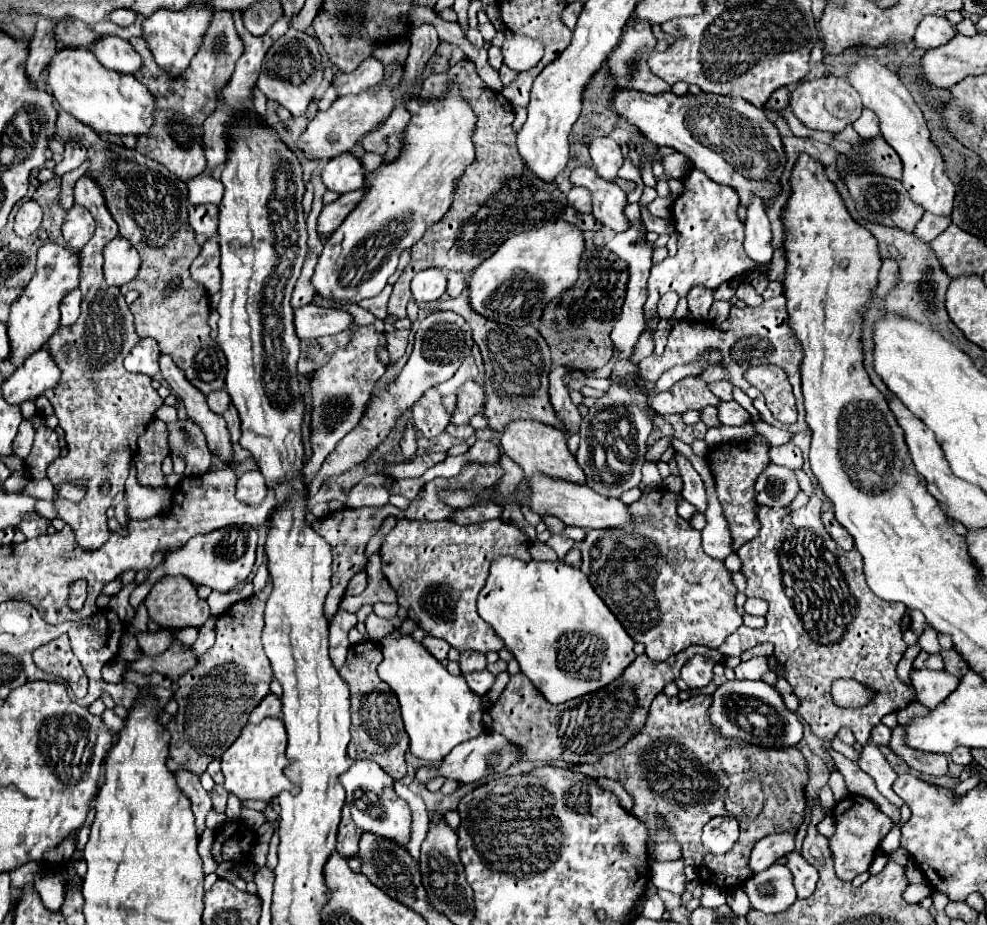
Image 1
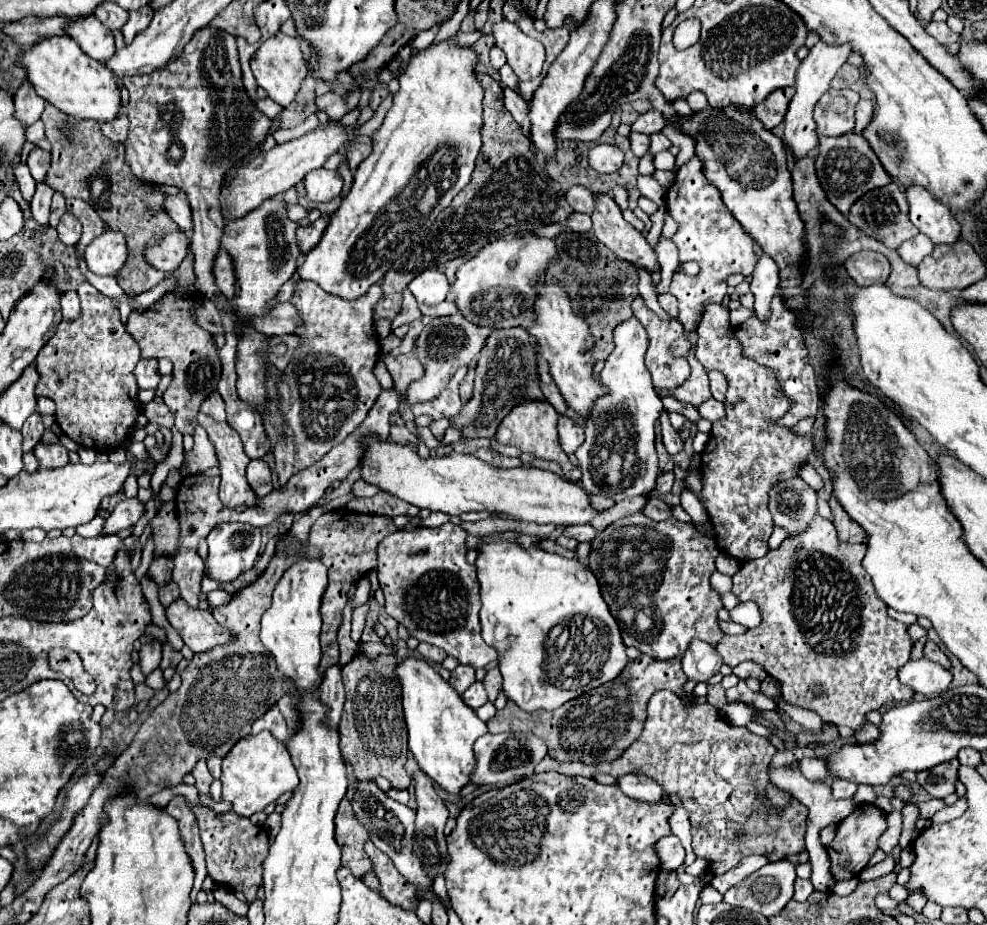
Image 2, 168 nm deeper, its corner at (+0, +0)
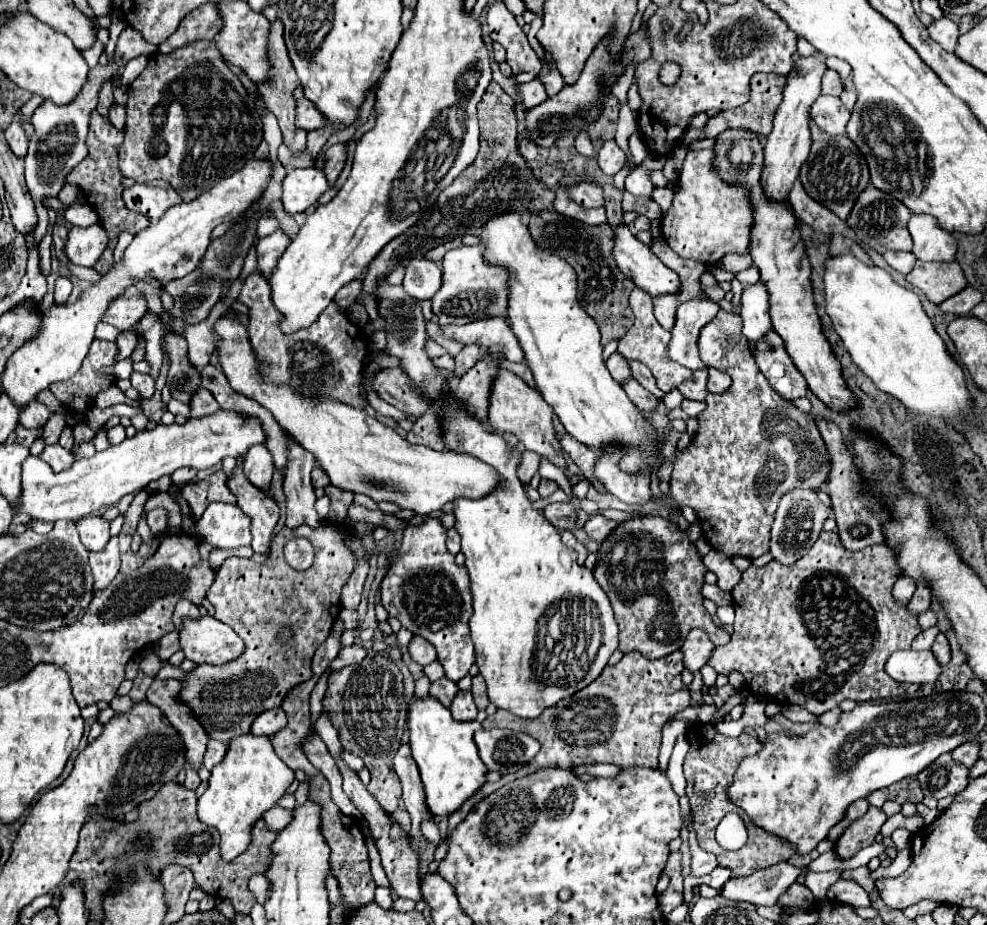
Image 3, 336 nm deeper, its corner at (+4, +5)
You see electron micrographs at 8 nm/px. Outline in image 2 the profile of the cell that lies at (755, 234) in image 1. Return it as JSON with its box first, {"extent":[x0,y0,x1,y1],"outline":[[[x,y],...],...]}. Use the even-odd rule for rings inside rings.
{"extent":[751,253,779,321],"outline":[[[761,253],[759,263],[753,271],[753,281],[751,281],[751,293],[755,295],[755,315],[765,321],[769,319],[769,303],[773,299],[773,295],[779,293],[777,285],[779,285],[779,273],[777,273],[777,265],[773,265],[773,259],[769,259],[767,255]]]}

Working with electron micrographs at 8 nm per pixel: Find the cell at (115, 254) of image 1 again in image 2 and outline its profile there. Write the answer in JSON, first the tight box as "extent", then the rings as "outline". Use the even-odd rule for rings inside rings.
{"extent":[85,229,125,275],"outline":[[[107,229],[85,247],[85,263],[95,275],[115,275],[123,267],[125,259],[125,237],[113,229]]]}

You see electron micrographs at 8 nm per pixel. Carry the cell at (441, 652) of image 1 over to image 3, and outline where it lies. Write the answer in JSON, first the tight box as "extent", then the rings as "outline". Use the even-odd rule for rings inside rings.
{"extent":[409,636,437,666],"outline":[[[413,636],[411,644],[409,644],[409,652],[411,652],[411,658],[413,658],[417,664],[421,664],[421,666],[425,666],[425,664],[429,664],[429,662],[433,662],[433,660],[437,658],[435,646],[433,646],[431,642],[425,642],[425,640],[419,638],[419,636]]]}

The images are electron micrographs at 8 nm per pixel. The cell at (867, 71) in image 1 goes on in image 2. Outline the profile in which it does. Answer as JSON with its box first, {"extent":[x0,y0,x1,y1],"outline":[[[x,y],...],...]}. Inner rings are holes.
{"extent":[907,187,959,247],"outline":[[[909,187],[907,201],[911,209],[909,221],[919,229],[919,233],[927,235],[935,247],[951,245],[959,239],[959,223],[929,191],[923,187]]]}

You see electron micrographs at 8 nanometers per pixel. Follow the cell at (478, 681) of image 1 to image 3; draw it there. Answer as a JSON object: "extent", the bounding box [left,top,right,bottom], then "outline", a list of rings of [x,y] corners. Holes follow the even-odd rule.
{"extent":[451,690,477,720],"outline":[[[463,690],[459,692],[453,702],[451,702],[451,714],[453,718],[457,720],[475,720],[477,716],[477,706],[475,706],[475,700],[473,700],[473,694],[471,690]]]}

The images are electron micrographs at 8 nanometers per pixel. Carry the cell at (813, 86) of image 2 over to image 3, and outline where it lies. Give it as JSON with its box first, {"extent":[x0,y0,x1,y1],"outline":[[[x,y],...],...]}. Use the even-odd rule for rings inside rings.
{"extent":[761,52,827,202],"outline":[[[815,52],[809,58],[799,58],[787,76],[787,84],[783,90],[783,102],[779,104],[779,110],[775,114],[773,130],[765,138],[765,170],[763,170],[761,182],[765,184],[765,192],[773,200],[779,200],[779,202],[787,200],[787,194],[799,176],[801,164],[809,156],[809,148],[811,148],[809,110],[811,110],[811,104],[821,94],[821,78],[825,70],[827,70],[825,56],[821,52]]]}

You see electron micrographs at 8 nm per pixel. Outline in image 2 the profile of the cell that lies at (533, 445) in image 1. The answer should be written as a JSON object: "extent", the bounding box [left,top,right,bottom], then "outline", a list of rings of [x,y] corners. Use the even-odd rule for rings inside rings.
{"extent":[495,401,581,483],"outline":[[[547,401],[521,403],[521,405],[513,407],[513,411],[509,411],[509,415],[501,421],[501,425],[499,425],[497,433],[495,433],[495,441],[503,443],[503,445],[517,445],[523,453],[533,453],[537,459],[549,459],[549,461],[559,463],[565,477],[569,481],[577,483],[581,479],[581,471],[569,461],[569,457],[559,447],[557,419],[559,419],[559,413]]]}

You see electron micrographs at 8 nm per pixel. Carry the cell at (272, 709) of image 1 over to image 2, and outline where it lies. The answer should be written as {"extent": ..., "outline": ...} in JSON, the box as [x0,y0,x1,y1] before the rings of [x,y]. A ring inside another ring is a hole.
{"extent":[253,705,289,741],"outline":[[[277,705],[271,707],[261,719],[257,719],[257,721],[253,723],[253,733],[257,735],[259,731],[269,731],[269,733],[273,733],[273,737],[275,737],[277,741],[289,739],[289,729],[287,729],[285,719],[283,719],[283,715],[281,715],[281,711],[279,711]]]}

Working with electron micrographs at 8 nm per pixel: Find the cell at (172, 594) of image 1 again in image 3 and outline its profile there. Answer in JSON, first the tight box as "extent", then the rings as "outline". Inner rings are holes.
{"extent":[179,614,243,664],"outline":[[[209,614],[199,618],[183,618],[179,634],[181,650],[197,664],[223,664],[237,658],[243,650],[239,634]]]}

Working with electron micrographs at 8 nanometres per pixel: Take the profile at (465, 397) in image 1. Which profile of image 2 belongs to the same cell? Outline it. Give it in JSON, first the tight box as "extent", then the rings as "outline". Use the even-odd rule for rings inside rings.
{"extent":[459,367,475,403],"outline":[[[469,367],[465,379],[461,381],[461,387],[459,387],[459,391],[461,391],[461,401],[463,401],[463,403],[467,403],[467,399],[469,399],[471,393],[473,393],[473,379],[475,379],[475,369]]]}

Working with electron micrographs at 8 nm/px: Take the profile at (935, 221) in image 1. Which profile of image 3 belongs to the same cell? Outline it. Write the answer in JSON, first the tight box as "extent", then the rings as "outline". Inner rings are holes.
{"extent":[883,250,915,274],"outline":[[[887,250],[883,254],[883,258],[887,260],[887,264],[895,270],[899,270],[901,274],[909,274],[909,270],[913,268],[915,264],[915,254],[913,252],[895,252],[895,250]]]}

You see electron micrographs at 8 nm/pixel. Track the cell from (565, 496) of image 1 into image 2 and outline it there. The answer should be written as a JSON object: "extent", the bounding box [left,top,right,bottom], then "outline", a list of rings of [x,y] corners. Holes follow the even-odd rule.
{"extent":[359,435,599,525],"outline":[[[367,435],[363,445],[365,453],[363,463],[359,465],[361,479],[419,509],[441,511],[451,517],[459,517],[469,511],[495,511],[521,521],[555,525],[591,523],[591,519],[599,515],[599,511],[589,505],[587,493],[577,483],[565,481],[551,471],[537,467],[499,469],[473,455],[457,451],[451,451],[445,457],[431,455],[421,459],[409,445],[401,445],[391,439],[379,441],[375,435]]]}

